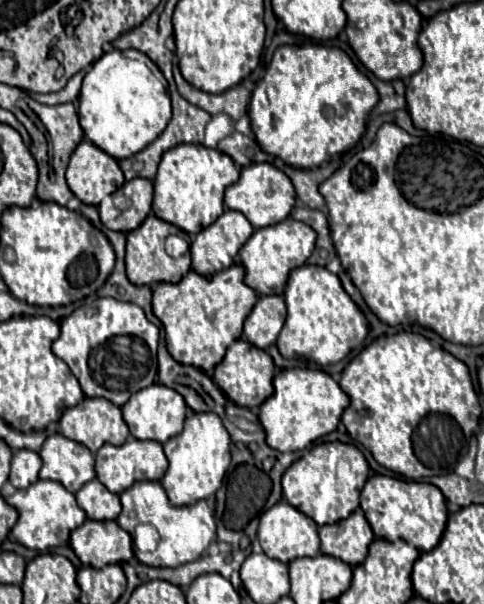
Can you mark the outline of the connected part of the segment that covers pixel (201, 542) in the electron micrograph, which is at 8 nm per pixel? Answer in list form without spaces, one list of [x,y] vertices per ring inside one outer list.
[[[136,481],[130,489],[120,493],[122,501],[122,513],[118,515],[118,525],[132,533],[138,523],[152,523],[160,531],[160,543],[158,549],[152,553],[142,553],[134,551],[134,555],[140,559],[140,563],[150,565],[150,567],[180,567],[184,563],[196,561],[208,545],[216,539],[216,521],[214,521],[214,511],[208,507],[204,499],[200,499],[194,505],[182,505],[174,507],[168,501],[168,495],[160,481]]]

